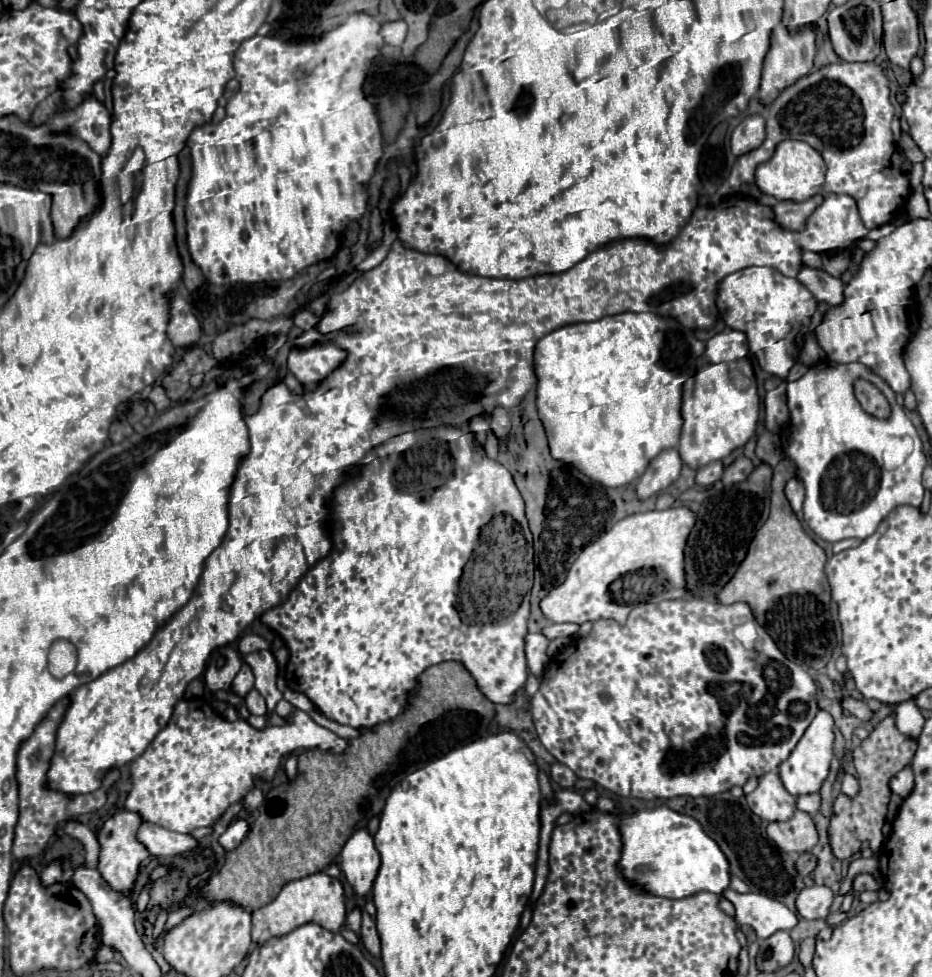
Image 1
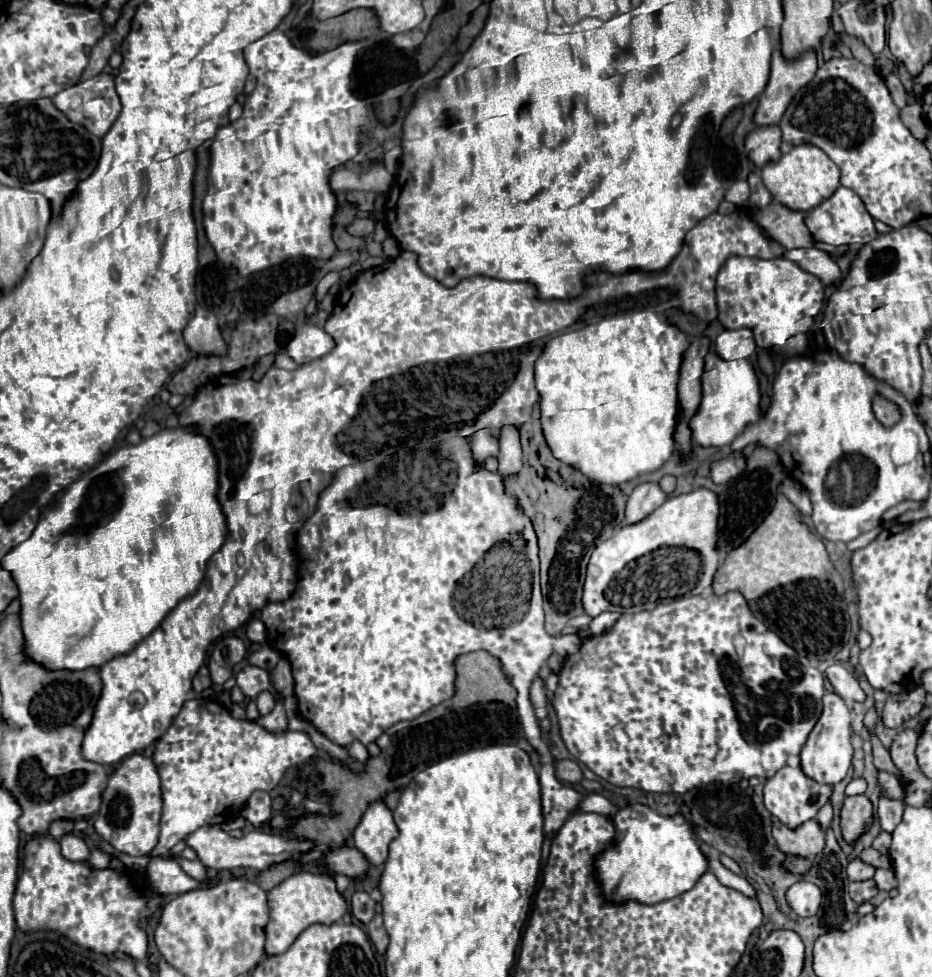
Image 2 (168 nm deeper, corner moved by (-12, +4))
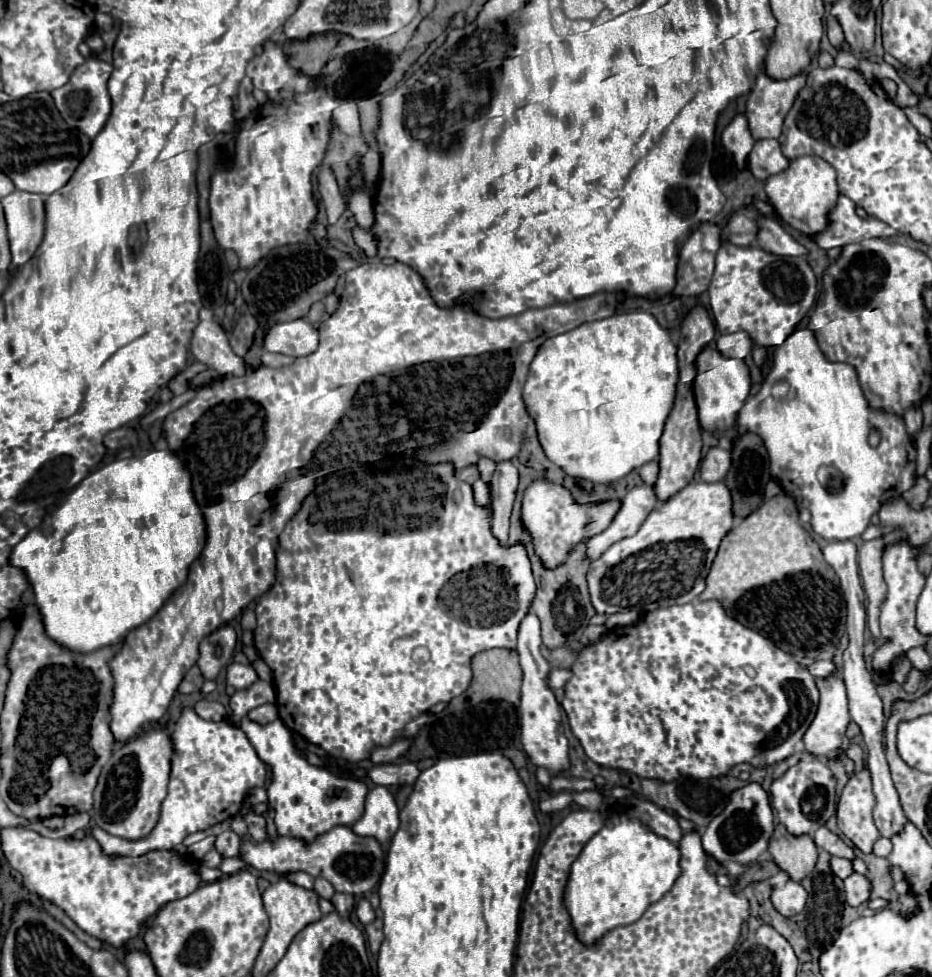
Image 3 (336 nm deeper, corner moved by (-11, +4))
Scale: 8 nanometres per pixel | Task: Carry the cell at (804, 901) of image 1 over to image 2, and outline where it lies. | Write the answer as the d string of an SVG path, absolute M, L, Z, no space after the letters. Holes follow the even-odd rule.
M798 881L796 885L792 885L792 889L788 889L788 903L790 907L802 915L802 917L810 917L816 915L820 905L822 905L822 889L814 883L808 881Z

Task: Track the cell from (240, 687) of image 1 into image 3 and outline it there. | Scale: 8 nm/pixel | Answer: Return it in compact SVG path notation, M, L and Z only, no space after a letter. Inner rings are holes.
M231 663L231 665L227 667L225 677L227 677L227 683L229 683L231 687L235 687L235 689L245 689L245 687L249 687L251 683L257 681L255 669L253 669L251 665L241 665L241 663Z

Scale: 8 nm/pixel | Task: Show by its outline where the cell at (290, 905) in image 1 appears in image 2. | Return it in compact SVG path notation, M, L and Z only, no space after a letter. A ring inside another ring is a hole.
M298 871L278 887L268 891L268 907L270 921L266 925L266 953L278 955L284 953L294 939L312 923L336 923L348 913L348 905L344 895L336 889L336 881L330 873L312 873Z

